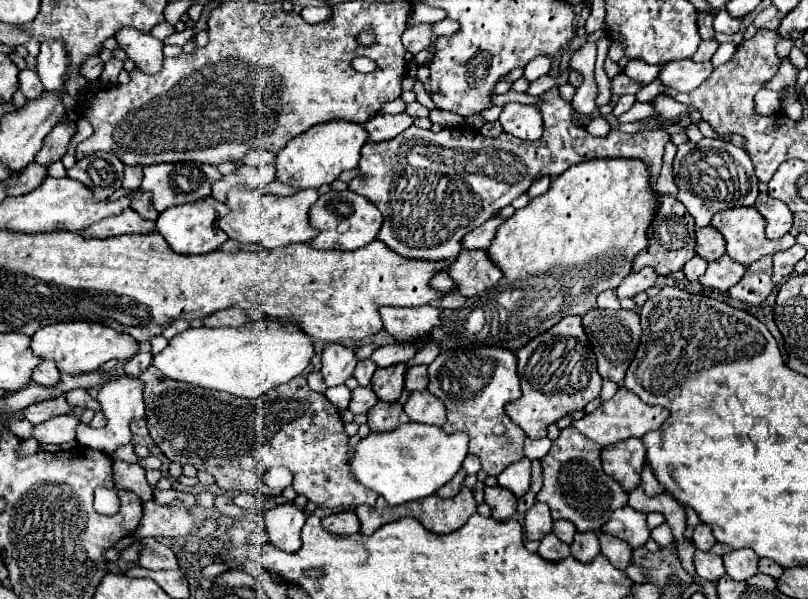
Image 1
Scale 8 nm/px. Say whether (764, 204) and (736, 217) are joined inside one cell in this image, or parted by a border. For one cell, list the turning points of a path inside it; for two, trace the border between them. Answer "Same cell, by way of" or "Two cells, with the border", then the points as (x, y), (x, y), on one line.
Two cells, with the border (754, 207), (763, 215), (763, 218), (765, 218), (766, 220), (765, 236), (769, 240), (781, 239), (783, 236), (790, 234)

